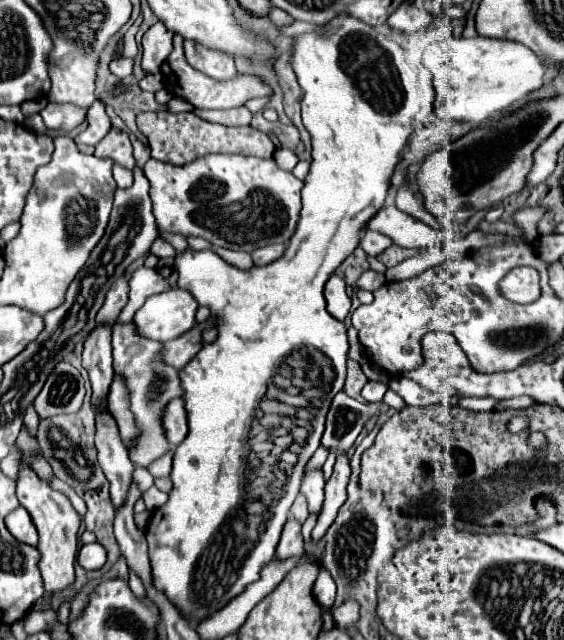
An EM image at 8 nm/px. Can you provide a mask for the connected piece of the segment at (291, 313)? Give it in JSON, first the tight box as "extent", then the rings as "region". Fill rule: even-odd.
{"extent":[144,16,422,624],"region":[[[338,16],[322,30],[324,32],[320,34],[312,32],[296,36],[292,52],[292,66],[304,92],[302,122],[312,138],[312,166],[304,178],[298,228],[290,238],[284,256],[262,268],[254,266],[250,270],[240,270],[224,262],[212,250],[186,248],[178,254],[172,244],[160,238],[154,240],[150,248],[156,256],[172,256],[174,268],[178,270],[178,286],[190,292],[200,306],[208,306],[210,314],[218,322],[218,338],[212,344],[204,344],[200,352],[180,370],[182,400],[188,414],[188,436],[174,454],[174,466],[170,472],[172,490],[168,494],[168,502],[152,512],[150,524],[144,532],[148,540],[152,586],[164,592],[190,624],[206,620],[224,608],[232,598],[242,594],[248,584],[260,578],[262,566],[274,558],[274,546],[278,546],[282,526],[288,520],[288,510],[300,490],[304,466],[320,446],[330,400],[343,390],[346,380],[346,326],[328,314],[324,284],[354,252],[360,244],[360,232],[384,206],[390,178],[400,162],[400,154],[408,146],[408,138],[416,124],[422,122],[422,90],[418,86],[416,66],[406,58],[406,52],[396,42],[378,34],[370,24],[350,16]],[[304,346],[314,346],[326,354],[336,372],[331,389],[312,421],[314,430],[290,430],[288,434],[272,434],[274,438],[270,438],[270,434],[260,438],[251,428],[259,402],[271,384],[278,364]],[[248,434],[252,448],[250,464],[256,458],[254,466],[246,464],[250,449],[246,441]]]}

